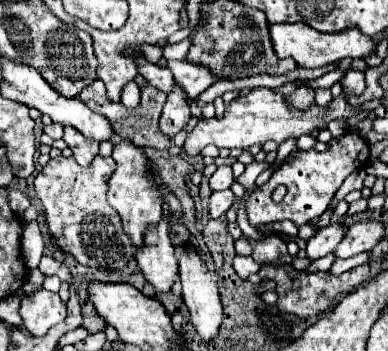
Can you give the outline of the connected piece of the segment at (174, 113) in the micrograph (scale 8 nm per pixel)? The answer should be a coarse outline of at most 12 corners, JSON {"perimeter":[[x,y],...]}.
{"perimeter":[[178,86],[168,94],[160,132],[174,138],[184,130],[190,108]]}

